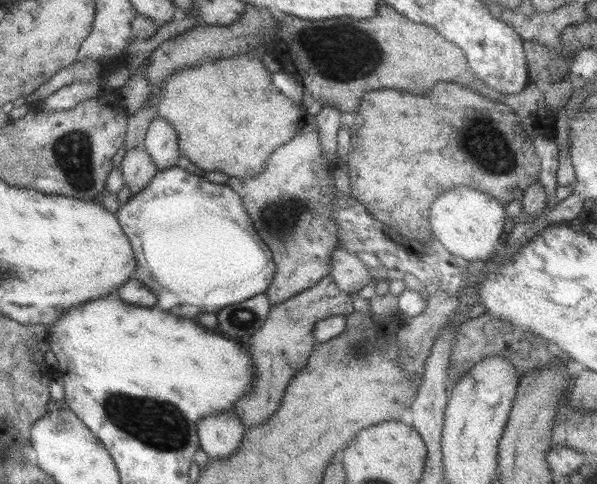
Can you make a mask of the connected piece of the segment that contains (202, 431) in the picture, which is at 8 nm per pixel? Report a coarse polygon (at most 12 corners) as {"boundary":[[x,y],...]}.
{"boundary":[[233,408],[197,424],[199,449],[229,458],[246,429]]}

